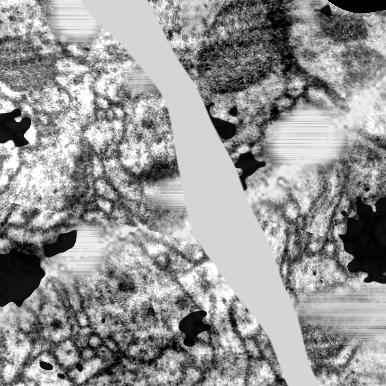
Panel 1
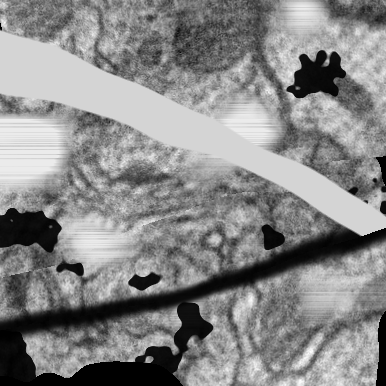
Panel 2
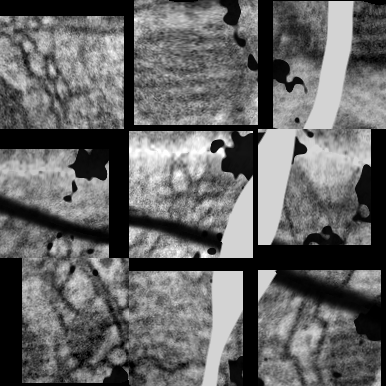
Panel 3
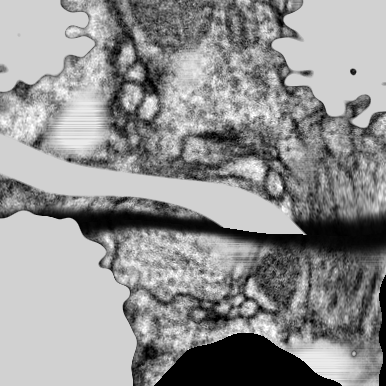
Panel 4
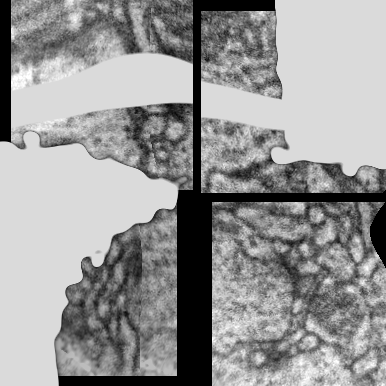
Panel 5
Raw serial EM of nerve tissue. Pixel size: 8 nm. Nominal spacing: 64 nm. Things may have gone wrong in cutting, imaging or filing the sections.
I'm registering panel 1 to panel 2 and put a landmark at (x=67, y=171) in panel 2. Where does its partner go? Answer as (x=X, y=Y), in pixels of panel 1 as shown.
(x=90, y=170)

